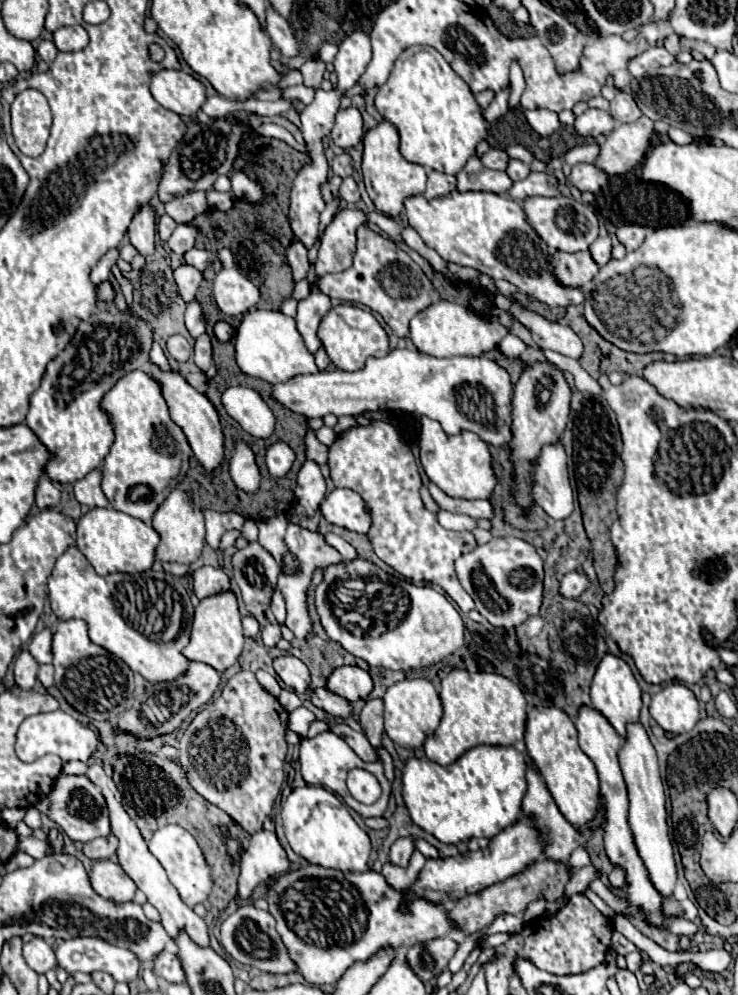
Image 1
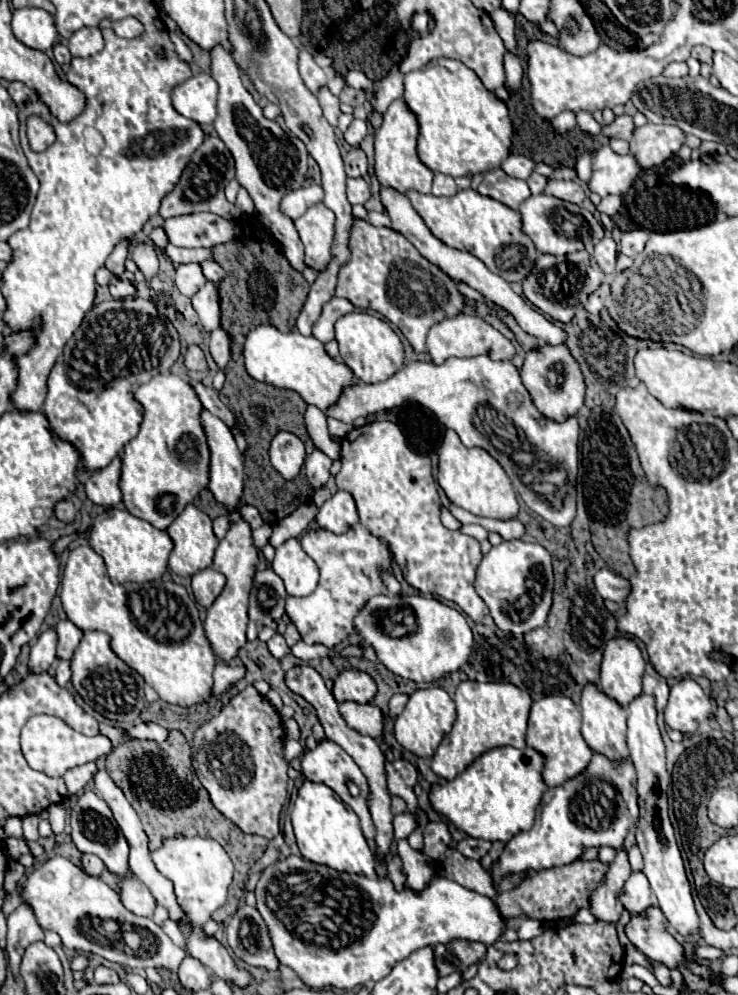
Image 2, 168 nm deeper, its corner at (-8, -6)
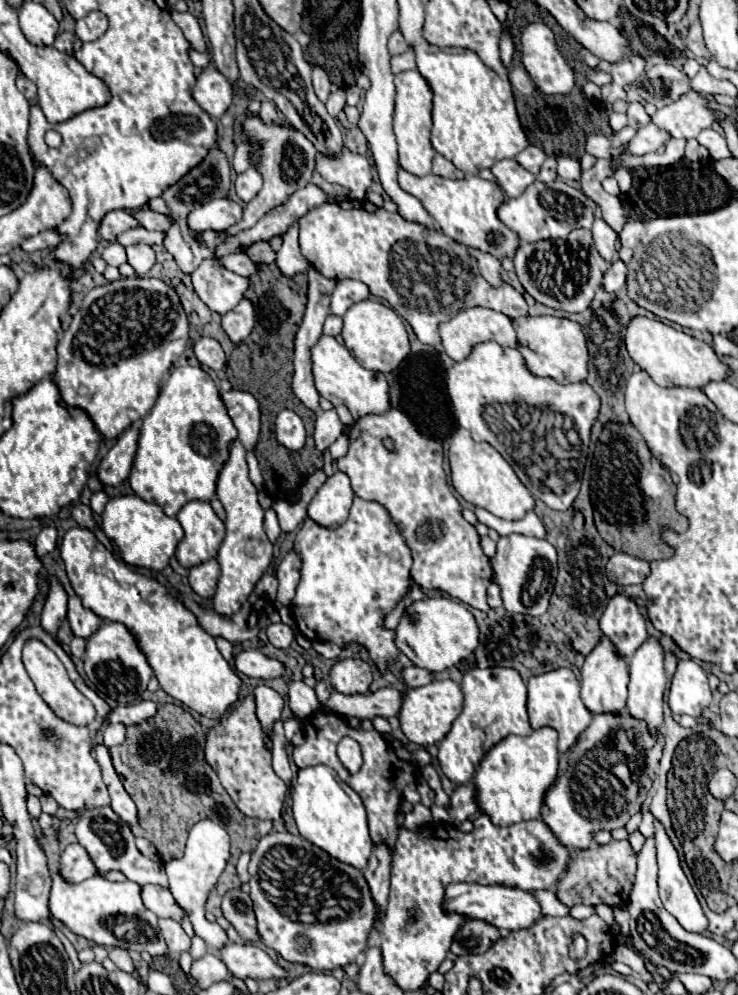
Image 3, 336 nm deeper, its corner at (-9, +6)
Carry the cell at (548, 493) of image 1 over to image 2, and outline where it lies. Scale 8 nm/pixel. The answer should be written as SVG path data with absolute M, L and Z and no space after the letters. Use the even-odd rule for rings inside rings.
M488 356L450 358L440 366L416 360L406 368L402 368L400 372L396 372L386 382L344 388L338 404L326 410L326 416L352 424L358 416L370 416L376 412L392 410L402 406L404 402L418 402L424 408L432 410L446 428L452 428L460 436L466 448L478 446L484 448L492 458L496 458L498 464L510 476L514 490L522 496L528 508L540 514L544 520L548 520L554 526L568 526L574 520L576 516L574 476L578 472L578 432L580 432L578 418L570 416L564 422L546 420L546 416L542 416L538 408L534 408L534 402L530 400L530 394L526 392L520 380L520 372L510 360L494 362ZM518 430L522 430L524 438L538 450L538 458L546 460L552 468L560 466L568 472L570 484L566 484L564 498L558 500L558 506L550 500L550 496L546 498L540 492L536 494L536 490L530 490L532 484L522 482L520 464L514 464L514 456L518 456L518 452L530 452L530 444L524 442L522 436L518 436Z

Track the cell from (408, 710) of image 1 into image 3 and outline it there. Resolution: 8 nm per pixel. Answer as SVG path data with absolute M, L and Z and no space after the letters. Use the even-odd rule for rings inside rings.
M433 680L427 686L413 688L407 692L401 712L399 712L401 730L405 738L413 744L419 744L419 746L437 744L451 730L451 724L461 714L461 708L463 708L461 686L455 684L453 680Z

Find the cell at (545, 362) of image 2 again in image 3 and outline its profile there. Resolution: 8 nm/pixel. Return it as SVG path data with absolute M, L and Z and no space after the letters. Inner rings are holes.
M523 316L513 322L517 330L517 350L525 358L525 364L533 376L553 378L559 384L575 384L587 378L587 344L581 326L567 318L553 316Z

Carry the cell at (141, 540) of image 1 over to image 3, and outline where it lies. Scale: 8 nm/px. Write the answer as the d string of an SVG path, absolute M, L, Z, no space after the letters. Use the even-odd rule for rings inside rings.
M139 496L109 498L101 518L103 518L101 530L111 540L115 556L127 562L129 566L137 566L137 568L161 572L169 564L177 544L183 538L183 528L175 518L165 516L165 512L157 504L149 504Z

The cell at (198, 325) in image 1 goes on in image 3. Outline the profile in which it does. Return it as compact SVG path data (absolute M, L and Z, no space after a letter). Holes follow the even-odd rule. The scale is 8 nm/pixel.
M203 260L203 264L199 264L191 278L197 296L209 306L209 310L221 316L233 310L243 300L243 292L249 284L247 278L219 268L215 260Z

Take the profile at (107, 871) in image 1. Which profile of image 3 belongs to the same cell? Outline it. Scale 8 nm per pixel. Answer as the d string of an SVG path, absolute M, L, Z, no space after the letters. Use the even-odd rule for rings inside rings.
M153 884L141 886L141 900L159 918L175 918L177 922L181 922L183 918L183 910L175 904L171 892L161 886L153 886Z

